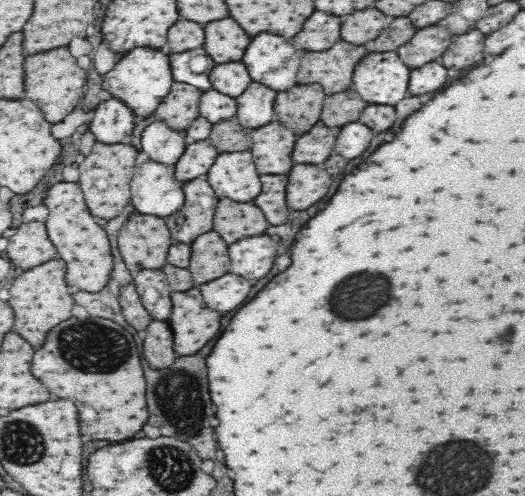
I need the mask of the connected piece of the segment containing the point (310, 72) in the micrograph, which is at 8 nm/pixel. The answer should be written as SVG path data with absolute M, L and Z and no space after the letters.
M338 42L334 48L324 52L306 52L298 72L298 84L318 82L326 94L344 92L352 84L354 66L366 56L364 46L352 46Z

